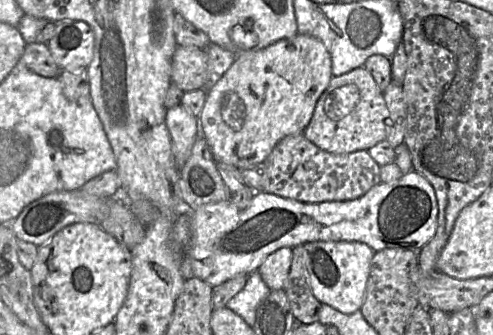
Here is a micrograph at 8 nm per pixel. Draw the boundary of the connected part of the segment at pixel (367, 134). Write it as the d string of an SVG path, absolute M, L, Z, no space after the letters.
M358 67L340 76L333 76L319 97L313 116L304 129L304 136L320 149L333 154L369 150L386 141L389 112L372 75Z

